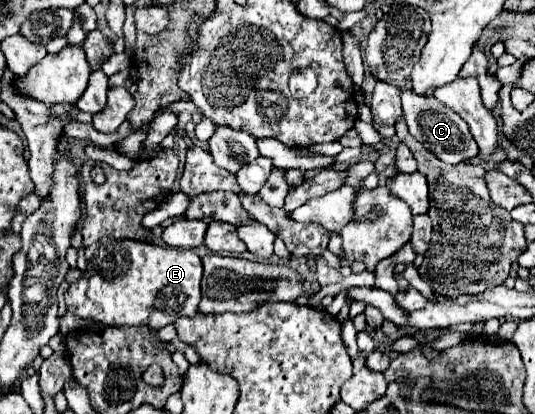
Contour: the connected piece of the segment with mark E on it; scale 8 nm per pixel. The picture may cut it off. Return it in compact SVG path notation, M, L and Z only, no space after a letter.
M101 237L97 243L85 249L87 267L83 275L73 281L65 293L67 309L77 317L95 319L101 325L145 325L151 323L153 329L161 329L169 323L175 323L177 317L191 317L197 313L201 301L201 275L203 265L201 257L193 249L175 249L159 247L133 239L113 239Z

